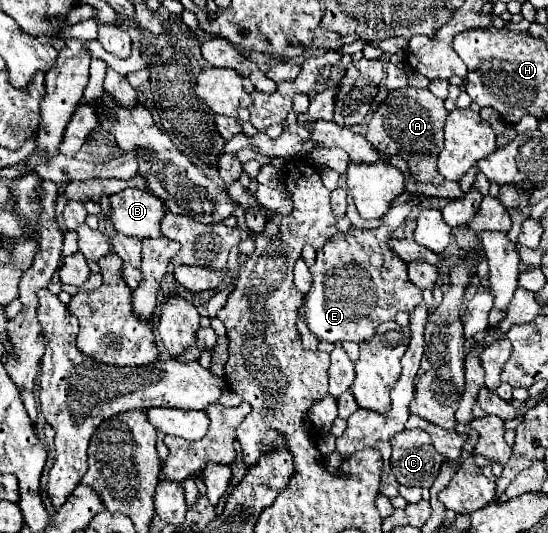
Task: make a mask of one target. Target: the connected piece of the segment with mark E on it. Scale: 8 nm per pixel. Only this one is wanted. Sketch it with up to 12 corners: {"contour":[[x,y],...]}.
{"contour":[[337,233],[317,251],[303,307],[319,341],[369,341],[421,303],[387,237]]}

